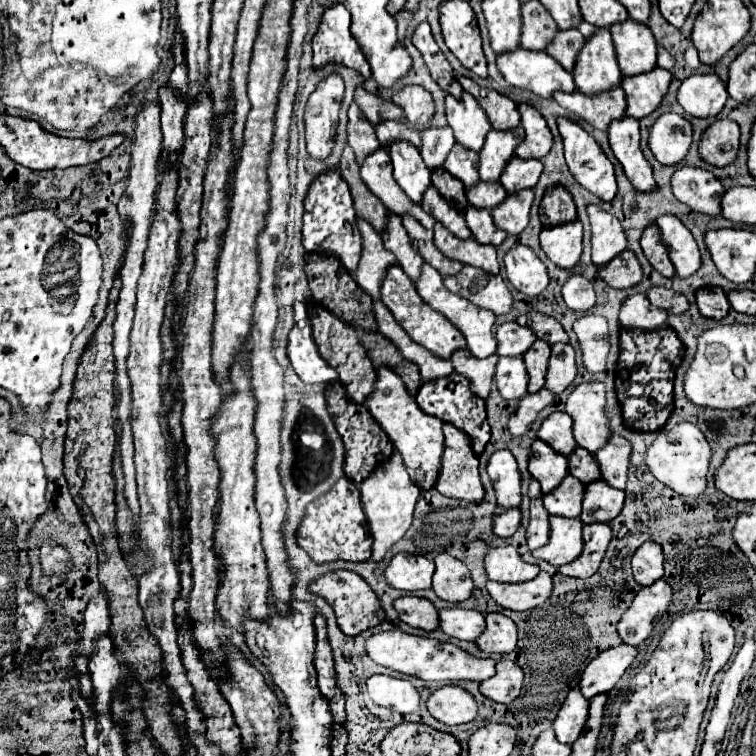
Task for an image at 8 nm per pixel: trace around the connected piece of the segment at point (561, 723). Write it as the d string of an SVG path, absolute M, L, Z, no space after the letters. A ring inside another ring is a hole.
M575 686L567 694L567 700L563 702L557 718L553 720L553 728L559 742L571 744L581 734L587 716L589 716L589 700L581 694L581 688Z

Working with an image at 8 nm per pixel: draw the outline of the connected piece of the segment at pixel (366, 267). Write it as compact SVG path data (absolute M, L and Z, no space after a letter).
M357 220L361 238L363 238L363 252L361 262L355 272L355 282L375 300L381 300L381 284L385 280L387 268L393 266L397 260L383 248L381 236L367 224L365 220Z

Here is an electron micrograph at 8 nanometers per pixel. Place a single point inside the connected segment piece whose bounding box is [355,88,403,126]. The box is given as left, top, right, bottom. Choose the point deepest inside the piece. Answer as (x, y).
(376, 110)

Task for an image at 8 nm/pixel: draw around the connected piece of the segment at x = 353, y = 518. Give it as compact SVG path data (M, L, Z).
M341 478L327 494L311 502L305 510L305 518L297 530L299 546L319 564L333 560L365 562L371 558L371 536L365 530L367 520L359 500L359 488L349 478Z

